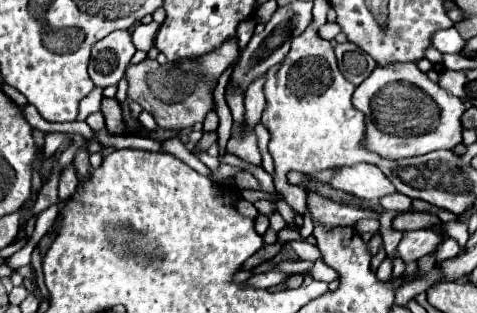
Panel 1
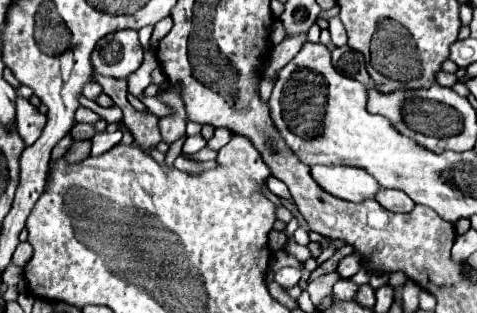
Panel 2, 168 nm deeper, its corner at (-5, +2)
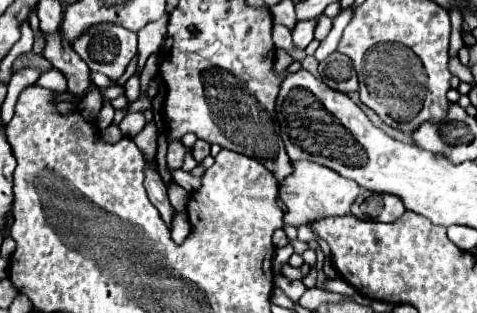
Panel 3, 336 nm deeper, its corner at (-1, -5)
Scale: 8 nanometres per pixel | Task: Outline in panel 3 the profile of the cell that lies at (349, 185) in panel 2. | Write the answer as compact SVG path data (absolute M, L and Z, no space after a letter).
M306 159L292 161L292 167L294 167L292 173L280 183L280 201L288 209L284 215L286 225L300 227L300 225L310 225L324 217L348 215L350 205L360 195L360 187L352 179L346 179L328 167L322 167L320 163Z

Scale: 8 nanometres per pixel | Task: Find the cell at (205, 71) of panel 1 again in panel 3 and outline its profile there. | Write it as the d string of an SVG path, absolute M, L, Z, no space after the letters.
M170 143L168 145L168 167L180 169L184 163L184 155L186 155L186 149L182 143Z

